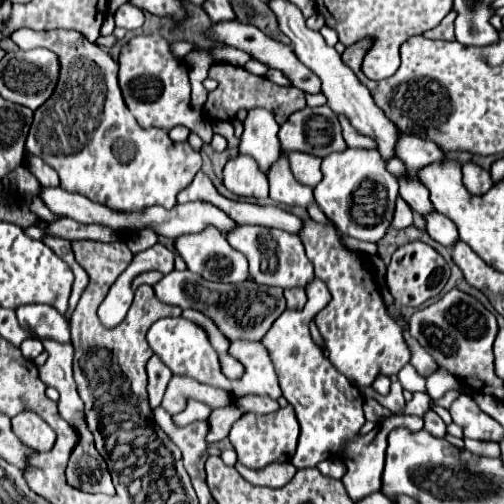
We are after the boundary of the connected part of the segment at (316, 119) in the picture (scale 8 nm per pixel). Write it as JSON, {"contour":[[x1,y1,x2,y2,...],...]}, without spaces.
{"contour":[[329,105,305,107,291,113,279,129,283,151,303,151,317,157,327,157,333,151,345,149,341,125]]}

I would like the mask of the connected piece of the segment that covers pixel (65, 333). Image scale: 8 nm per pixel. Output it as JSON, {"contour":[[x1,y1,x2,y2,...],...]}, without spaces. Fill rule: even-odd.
{"contour":[[21,305,15,311,19,325,39,339,53,339,57,343,71,343,69,323,49,305]]}

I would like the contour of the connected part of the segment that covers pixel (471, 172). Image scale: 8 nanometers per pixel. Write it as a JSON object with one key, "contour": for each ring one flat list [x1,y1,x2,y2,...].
{"contour":[[467,163,467,165,463,165,463,185,469,193,483,195,493,187,493,179,491,179,489,171,481,169,479,165]]}

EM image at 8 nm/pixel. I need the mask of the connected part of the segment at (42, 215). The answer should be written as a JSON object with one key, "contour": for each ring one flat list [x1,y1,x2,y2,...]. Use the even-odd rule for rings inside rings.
{"contour":[[34,196,32,202,29,205,29,209,33,211,41,220,50,223,51,221,55,221,60,217,51,213,47,206,39,199,39,197]]}

